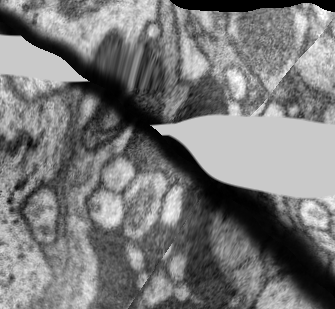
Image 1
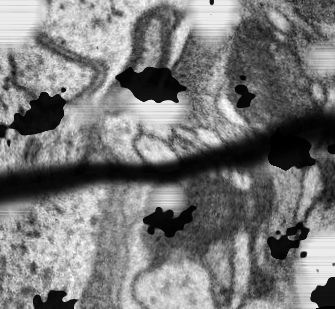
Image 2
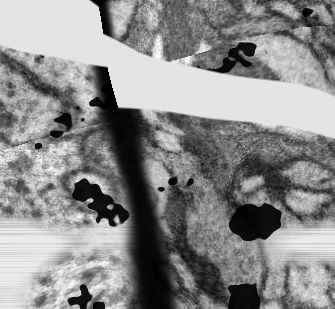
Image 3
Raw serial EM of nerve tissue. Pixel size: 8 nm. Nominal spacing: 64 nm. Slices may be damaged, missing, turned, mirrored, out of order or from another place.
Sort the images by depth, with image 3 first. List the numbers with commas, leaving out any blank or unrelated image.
3, 2, 1

